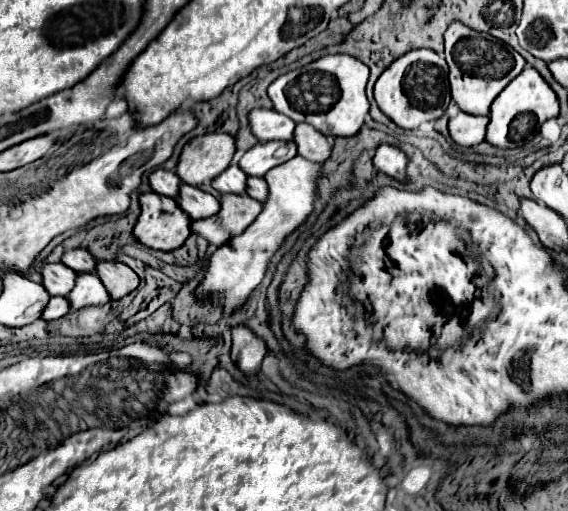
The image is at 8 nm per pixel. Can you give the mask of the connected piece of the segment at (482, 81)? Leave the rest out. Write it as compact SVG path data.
M453 21L445 31L445 61L449 65L451 97L461 111L471 115L489 115L493 99L521 73L525 59L503 41L483 35L461 21Z

